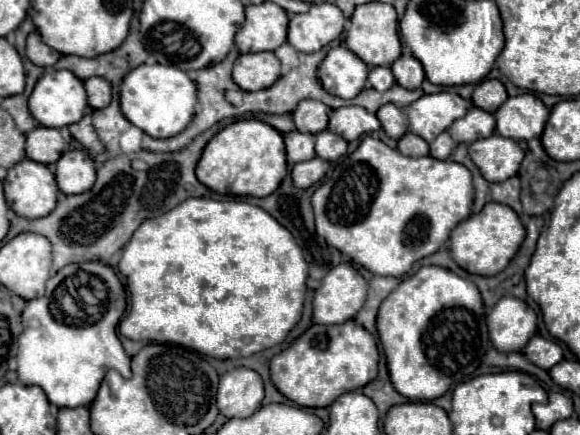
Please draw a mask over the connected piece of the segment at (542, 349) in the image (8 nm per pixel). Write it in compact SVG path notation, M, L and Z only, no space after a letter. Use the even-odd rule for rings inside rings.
M535 335L535 337L527 343L527 347L523 349L523 353L525 353L525 357L527 357L533 365L537 365L537 367L541 367L541 369L551 369L553 365L557 365L557 363L563 359L561 347L559 347L555 341L545 339L545 337L541 337L541 335Z

